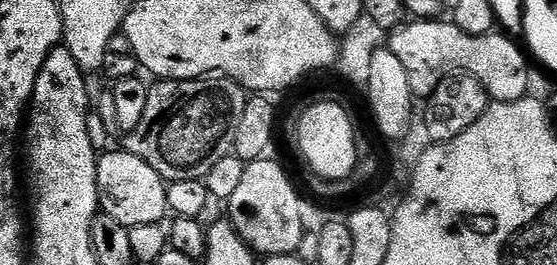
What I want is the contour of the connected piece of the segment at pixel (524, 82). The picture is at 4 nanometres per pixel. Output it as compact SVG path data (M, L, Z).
M424 19L421 21L410 21L405 25L389 32L388 46L392 53L404 65L408 72L408 85L412 85L412 93L415 97L429 97L440 85L440 81L447 75L461 73L471 75L484 85L484 89L490 94L491 100L495 103L511 103L517 99L527 98L530 87L530 67L526 64L527 52L517 47L515 40L505 33L491 33L488 35L473 35L464 33L453 21L442 23L438 19Z

